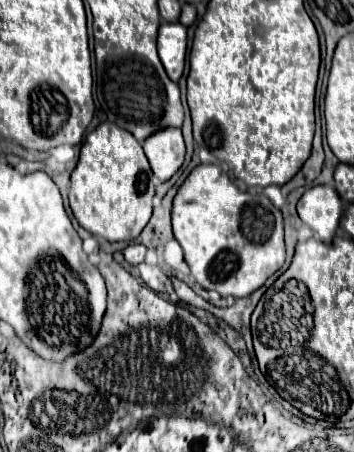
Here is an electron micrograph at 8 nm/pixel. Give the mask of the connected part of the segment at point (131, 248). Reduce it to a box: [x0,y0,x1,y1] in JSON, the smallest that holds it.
[122,243,146,265]

